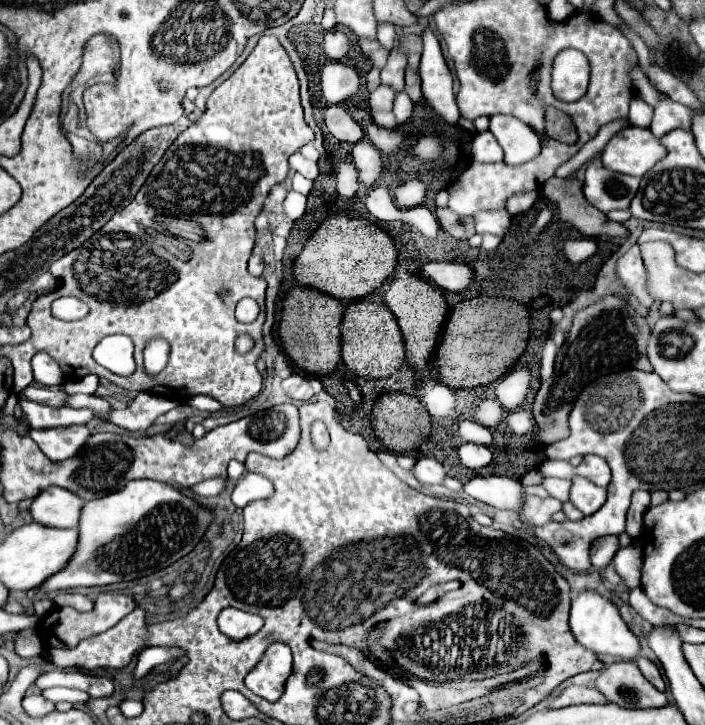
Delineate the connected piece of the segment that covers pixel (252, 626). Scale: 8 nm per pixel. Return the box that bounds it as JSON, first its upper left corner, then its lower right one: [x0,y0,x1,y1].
[217,607,263,641]

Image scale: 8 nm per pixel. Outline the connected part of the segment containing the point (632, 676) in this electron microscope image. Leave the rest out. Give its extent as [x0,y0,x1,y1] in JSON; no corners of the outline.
[595,661,667,707]

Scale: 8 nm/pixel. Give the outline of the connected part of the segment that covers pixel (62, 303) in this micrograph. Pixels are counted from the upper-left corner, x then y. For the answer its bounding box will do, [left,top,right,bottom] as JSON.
[53,297,89,321]

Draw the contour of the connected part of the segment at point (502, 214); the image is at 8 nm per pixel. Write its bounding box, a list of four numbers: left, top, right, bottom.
[475,209,509,237]

